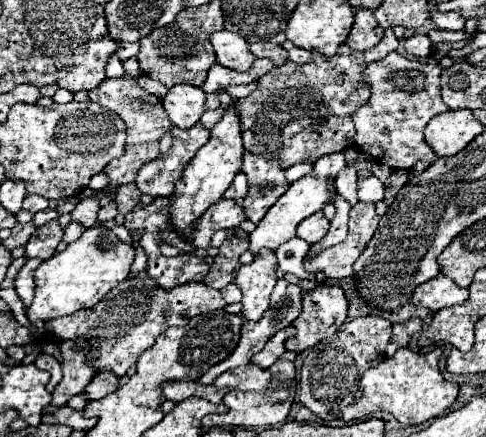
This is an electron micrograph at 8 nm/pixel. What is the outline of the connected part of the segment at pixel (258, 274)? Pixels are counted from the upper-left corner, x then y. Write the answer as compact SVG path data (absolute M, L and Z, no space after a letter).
M261 249L249 265L239 267L235 283L243 293L243 315L251 321L259 321L269 307L269 297L277 283L275 253L271 249Z

